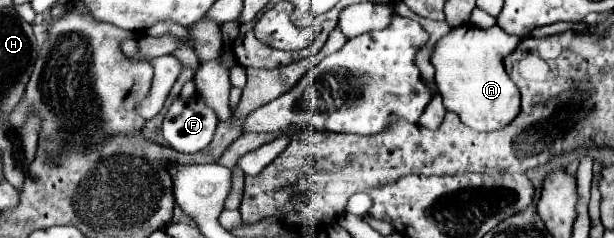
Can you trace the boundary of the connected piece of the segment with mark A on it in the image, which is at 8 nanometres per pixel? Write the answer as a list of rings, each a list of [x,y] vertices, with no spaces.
[[[472,25],[454,27],[448,35],[438,39],[430,55],[444,107],[476,131],[502,129],[520,113],[520,91],[504,67],[504,57],[516,49],[520,39],[504,31],[494,33],[494,29],[498,27],[486,31]]]

